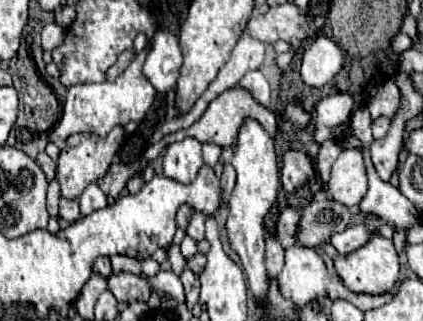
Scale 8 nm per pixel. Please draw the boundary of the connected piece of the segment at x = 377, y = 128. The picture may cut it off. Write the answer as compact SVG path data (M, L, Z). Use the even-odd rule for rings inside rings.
M377 117L377 119L373 121L373 137L375 137L375 139L385 137L389 125L391 125L391 119L389 119L389 117Z

